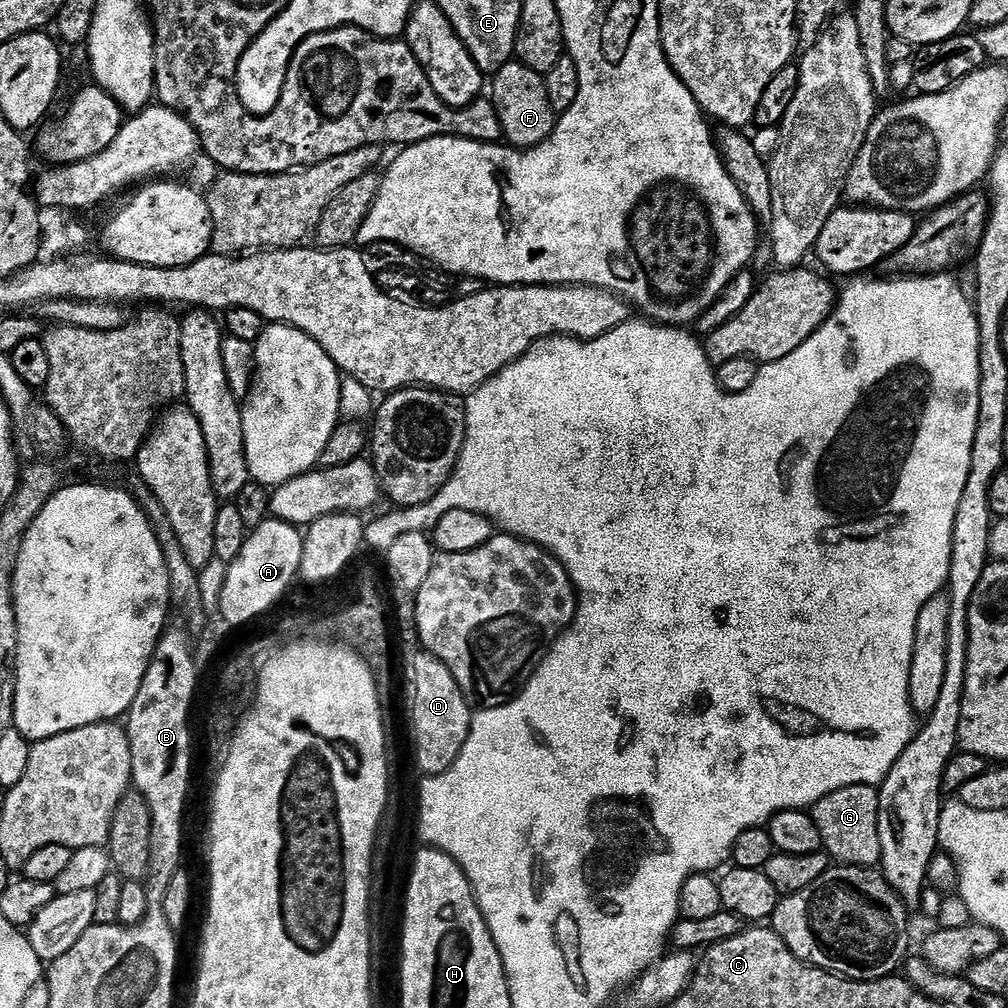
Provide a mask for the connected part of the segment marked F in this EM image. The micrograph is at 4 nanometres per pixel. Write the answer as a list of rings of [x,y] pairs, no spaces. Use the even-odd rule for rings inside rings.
[[[511,60],[497,71],[496,76],[501,81],[500,100],[497,99],[496,104],[507,143],[521,150],[543,144],[555,132],[558,123],[558,113],[550,100],[545,75],[530,70],[518,60]]]

